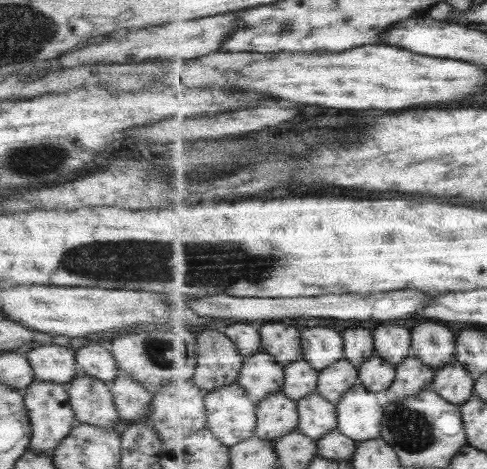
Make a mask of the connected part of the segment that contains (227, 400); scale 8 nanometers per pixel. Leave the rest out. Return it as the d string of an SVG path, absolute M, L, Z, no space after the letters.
M240 382L208 392L207 409L208 427L229 447L257 434L259 405Z

